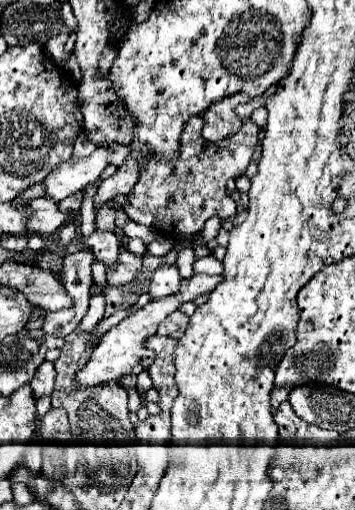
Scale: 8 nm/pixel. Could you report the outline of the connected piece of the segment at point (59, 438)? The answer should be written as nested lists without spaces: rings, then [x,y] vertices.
[[[49,410],[41,418],[41,426],[37,428],[37,438],[49,440],[49,442],[69,442],[71,440],[71,430],[67,422],[67,412],[65,410]]]

